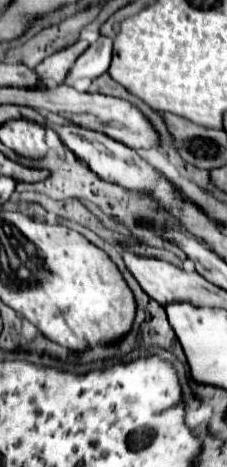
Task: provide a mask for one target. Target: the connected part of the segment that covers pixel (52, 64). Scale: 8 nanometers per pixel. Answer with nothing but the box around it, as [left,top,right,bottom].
[34,38,90,86]

